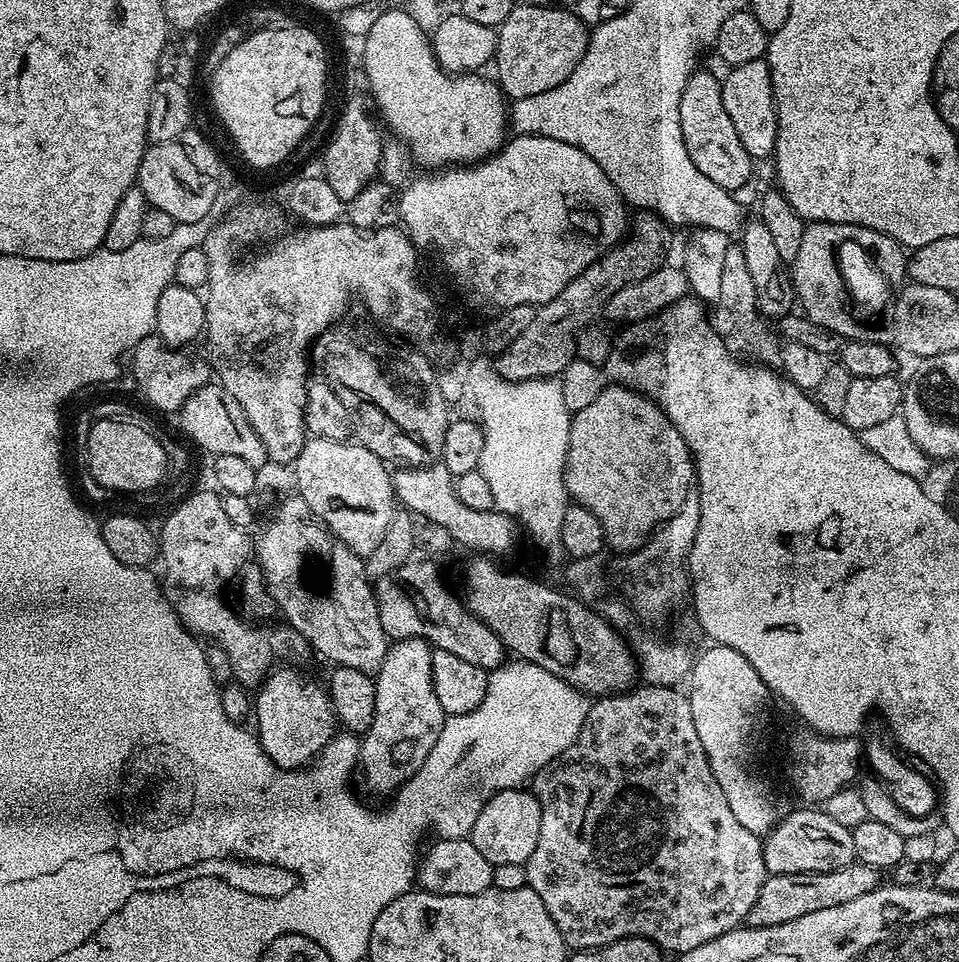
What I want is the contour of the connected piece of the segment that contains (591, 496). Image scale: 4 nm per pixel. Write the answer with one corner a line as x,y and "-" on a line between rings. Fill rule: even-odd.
605,386
586,410
578,410
572,417
564,481
569,497
586,506
602,522
607,547
627,554
644,545
661,524
678,514
694,488
694,461
682,434
654,401
633,388

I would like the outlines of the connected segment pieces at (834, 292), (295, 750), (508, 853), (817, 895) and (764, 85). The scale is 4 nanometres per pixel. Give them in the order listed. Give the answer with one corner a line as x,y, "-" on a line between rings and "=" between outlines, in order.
817,220
805,227
802,246
799,247
796,261
790,266
799,307
804,307
801,308
803,315
812,322
821,324
826,330
832,330
841,341
861,340
891,345
894,340
891,331
879,332
878,329
871,328
870,325
852,317
853,305
848,295
848,281
842,271
842,264
836,261
836,243
846,239
848,232
850,232
849,225
831,224
825,220
=
281,667
264,677
264,683
255,689
256,695
256,728
255,735
260,741
264,753
280,768
300,770
311,765
319,757
320,751
328,745
338,728
336,713
332,710
332,701
325,685
292,668
=
523,787
507,788
494,793
486,806
482,806
472,827
470,839
494,866
502,863
525,865
530,854
534,854
534,846
538,846
538,830
542,830
542,806
535,792
=
850,864
842,866
833,872
826,872
826,878
806,878
806,872
800,874
782,874
777,872
769,875
768,880
758,890
758,899
754,906
750,906
746,924
749,929
769,928
779,924
791,924
797,916
812,916
814,910
830,910
831,908
842,908
848,896
848,886
852,882
852,870
=
767,59
755,60
754,62
742,62
727,69
728,73
723,73
720,89
722,90
722,106
726,106
726,114
730,114
730,122
734,122
734,130
738,130
738,138
742,138
742,146
746,146
746,150
754,158
760,156
771,157
776,151
776,135
778,134
778,122
776,121
776,99
774,98
774,90
772,89
772,75
768,69

